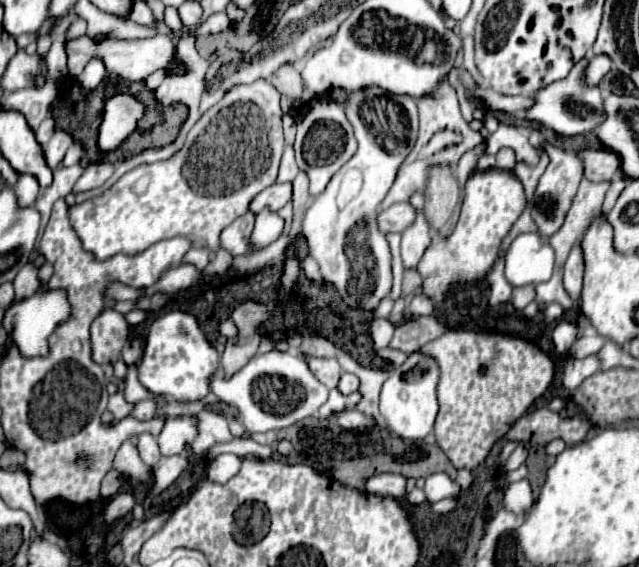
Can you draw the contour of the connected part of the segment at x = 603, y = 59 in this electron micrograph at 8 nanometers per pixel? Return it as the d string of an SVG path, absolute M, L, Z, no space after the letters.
M604 53L602 55L588 55L588 63L586 63L584 71L582 71L584 85L588 85L588 87L598 85L600 79L610 71L610 65L612 65L612 61Z

